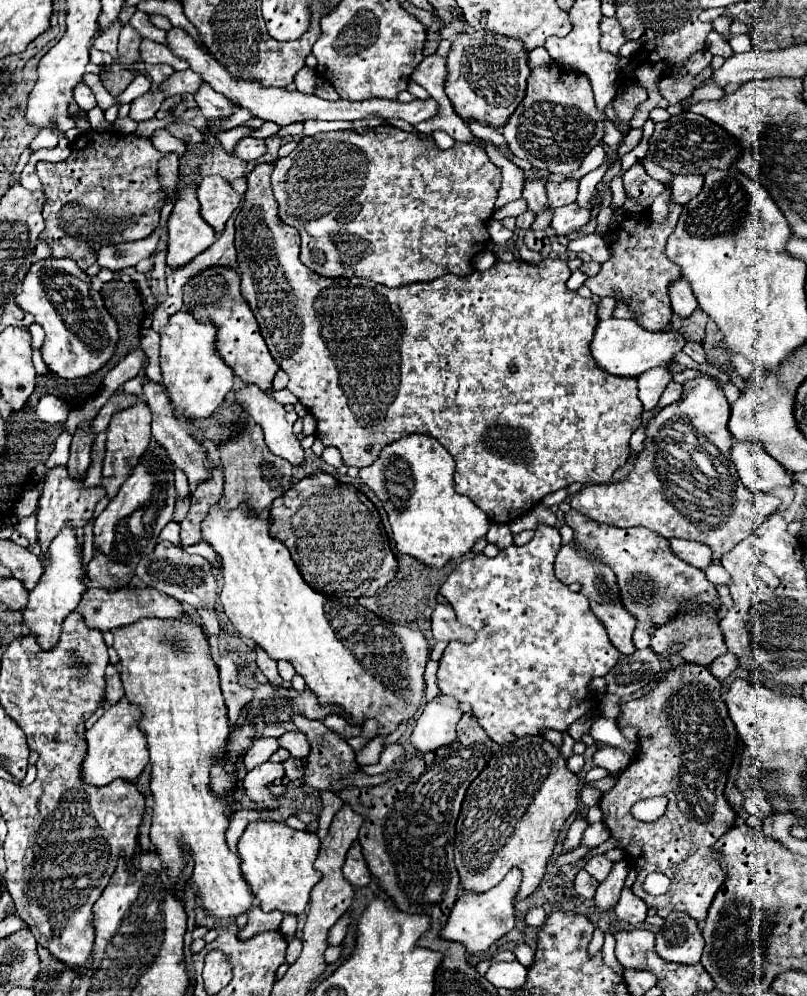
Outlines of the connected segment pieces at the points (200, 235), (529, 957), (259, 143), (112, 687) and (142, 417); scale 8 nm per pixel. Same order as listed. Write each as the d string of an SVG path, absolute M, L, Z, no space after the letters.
M215 119L213 125L209 125L209 133L205 133L205 141L197 143L197 145L187 145L187 151L185 155L181 157L181 165L179 165L179 187L177 187L177 197L175 197L175 205L173 205L173 211L167 219L167 235L169 235L169 251L167 251L167 265L169 267L181 267L185 263L189 263L193 257L197 257L201 251L205 251L217 237L215 229L201 217L199 213L199 201L197 201L197 195L195 191L191 191L191 165L201 165L201 161L205 159L207 155L207 149L217 149L221 147L219 139L217 139L217 133L221 133L221 125L227 119Z
M517 945L513 949L513 953L515 953L517 961L521 961L525 967L531 967L533 961L535 961L535 951L529 945Z
M243 137L237 147L235 147L235 157L243 159L243 161L253 161L257 157L261 157L267 151L265 141L263 139L253 139L253 137Z
M109 663L105 679L107 679L107 701L113 705L117 699L121 699L125 695L123 683L121 683L121 677L119 677L119 667Z
M135 397L133 405L113 413L111 423L107 427L107 453L105 453L105 461L103 461L101 487L107 491L109 497L117 495L121 481L125 481L125 477L129 475L129 469L133 465L137 465L139 457L145 453L149 443L151 443L151 413L149 413L147 403L139 397Z

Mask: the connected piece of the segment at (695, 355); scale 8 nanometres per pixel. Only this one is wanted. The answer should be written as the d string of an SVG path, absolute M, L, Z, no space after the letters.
M687 342L684 346L683 352L690 356L694 361L699 364L708 364L709 362L705 359L705 351L701 344L696 342Z

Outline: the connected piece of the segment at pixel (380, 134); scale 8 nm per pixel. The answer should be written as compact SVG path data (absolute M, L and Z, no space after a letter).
M391 125L377 127L369 133L359 135L357 131L331 131L331 133L319 133L313 137L303 137L287 157L281 157L275 161L275 169L271 175L273 193L279 203L279 219L291 227L295 227L301 235L301 261L317 275L323 277L363 277L367 281L381 283L385 287L401 287L417 281L431 281L445 273L455 275L469 275L473 273L473 255L481 251L483 243L489 239L487 233L487 221L491 219L493 205L497 199L497 189L501 185L501 169L493 165L487 157L487 153L471 143L455 143L449 151L437 149L433 141L423 141L415 133L401 131Z

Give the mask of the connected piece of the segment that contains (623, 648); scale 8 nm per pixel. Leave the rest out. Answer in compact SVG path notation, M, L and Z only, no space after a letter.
M571 541L567 545L561 545L561 549L557 553L557 559L555 559L555 575L557 575L557 579L561 579L567 585L571 585L571 583L579 583L581 585L581 593L589 599L593 613L607 627L607 633L609 633L613 645L623 655L629 655L629 653L635 651L633 631L635 631L637 619L625 609L625 605L621 601L617 577L615 577L615 573L613 573L613 569L609 565L605 565L599 557L593 557L593 553L589 553L585 547L581 547L575 541Z

